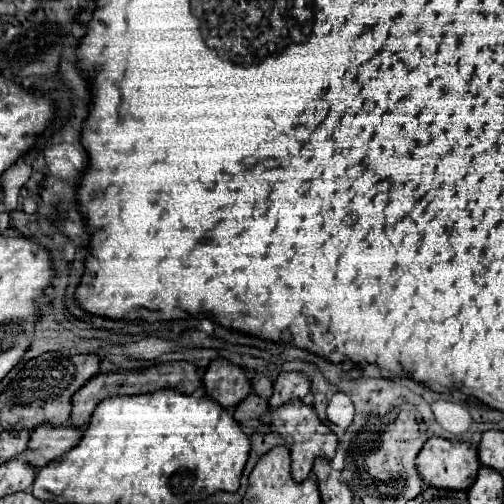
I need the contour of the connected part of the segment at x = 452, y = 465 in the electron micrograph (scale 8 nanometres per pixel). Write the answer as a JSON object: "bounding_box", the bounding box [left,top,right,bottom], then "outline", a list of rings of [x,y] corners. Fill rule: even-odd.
{"bounding_box":[416,436,480,490],"outline":[[[432,436],[420,450],[420,454],[416,458],[416,466],[418,466],[418,472],[424,480],[424,484],[430,484],[436,488],[450,488],[450,490],[468,490],[474,484],[480,462],[478,462],[478,452],[472,444],[452,442],[446,438]]]}

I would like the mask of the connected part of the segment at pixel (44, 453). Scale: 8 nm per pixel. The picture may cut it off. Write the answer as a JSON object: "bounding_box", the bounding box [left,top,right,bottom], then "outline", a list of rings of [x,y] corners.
{"bounding_box":[20,426,82,466],"outline":[[[38,426],[38,430],[32,430],[28,448],[20,456],[30,464],[34,462],[34,466],[46,466],[74,448],[80,438],[82,430],[74,426]]]}

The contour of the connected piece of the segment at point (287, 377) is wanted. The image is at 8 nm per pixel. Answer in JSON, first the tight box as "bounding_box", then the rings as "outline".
{"bounding_box":[270,372,310,408],"outline":[[[280,372],[280,376],[274,382],[274,394],[270,398],[270,406],[278,408],[288,400],[292,400],[294,396],[304,398],[308,392],[310,392],[310,378],[306,378],[306,374]]]}

